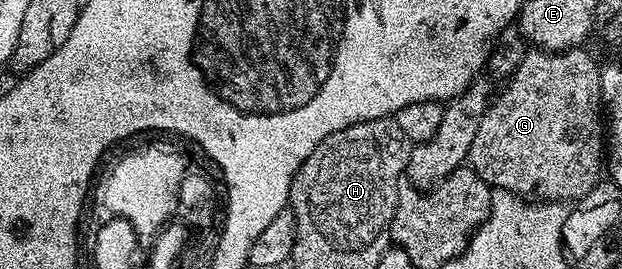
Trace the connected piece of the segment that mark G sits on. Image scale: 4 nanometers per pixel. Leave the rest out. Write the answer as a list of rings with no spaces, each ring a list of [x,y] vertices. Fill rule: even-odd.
[[[532,48],[527,51],[518,64],[518,68],[513,74],[507,75],[504,87],[489,101],[487,110],[482,116],[482,124],[478,124],[478,132],[474,135],[474,144],[470,144],[466,162],[471,170],[474,171],[486,183],[487,186],[496,190],[508,190],[511,194],[525,196],[533,194],[533,199],[547,200],[552,204],[572,204],[581,198],[585,198],[588,193],[601,181],[600,166],[602,170],[602,99],[600,96],[600,72],[601,67],[596,66],[596,62],[587,54],[587,49],[577,48],[575,50],[542,50]]]

